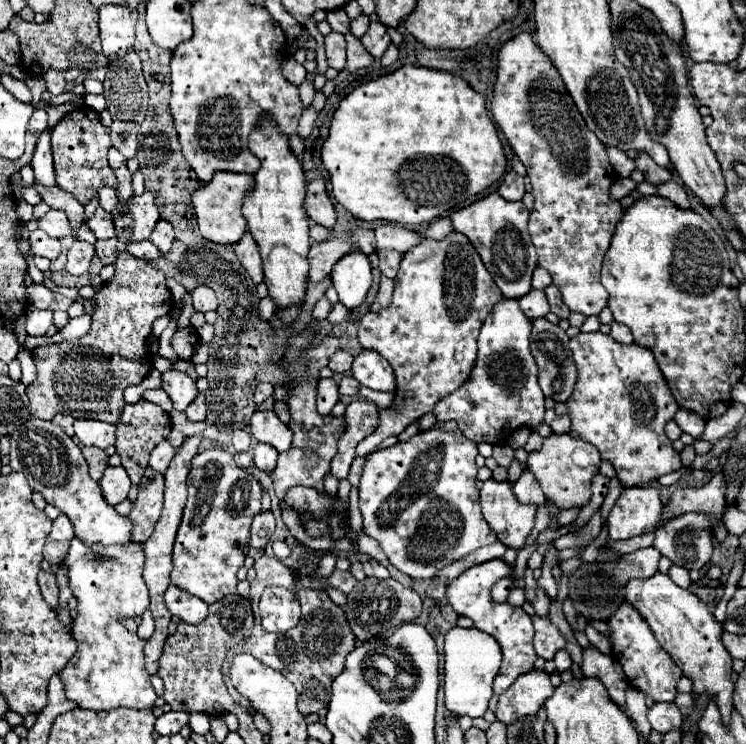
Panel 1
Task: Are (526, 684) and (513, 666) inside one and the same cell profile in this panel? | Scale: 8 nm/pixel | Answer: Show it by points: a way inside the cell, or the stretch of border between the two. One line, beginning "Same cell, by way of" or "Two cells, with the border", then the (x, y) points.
Two cells, with the border (498, 696), (507, 691), (509, 687), (512, 687), (513, 683), (516, 683), (516, 680), (521, 675), (526, 675), (534, 670)

